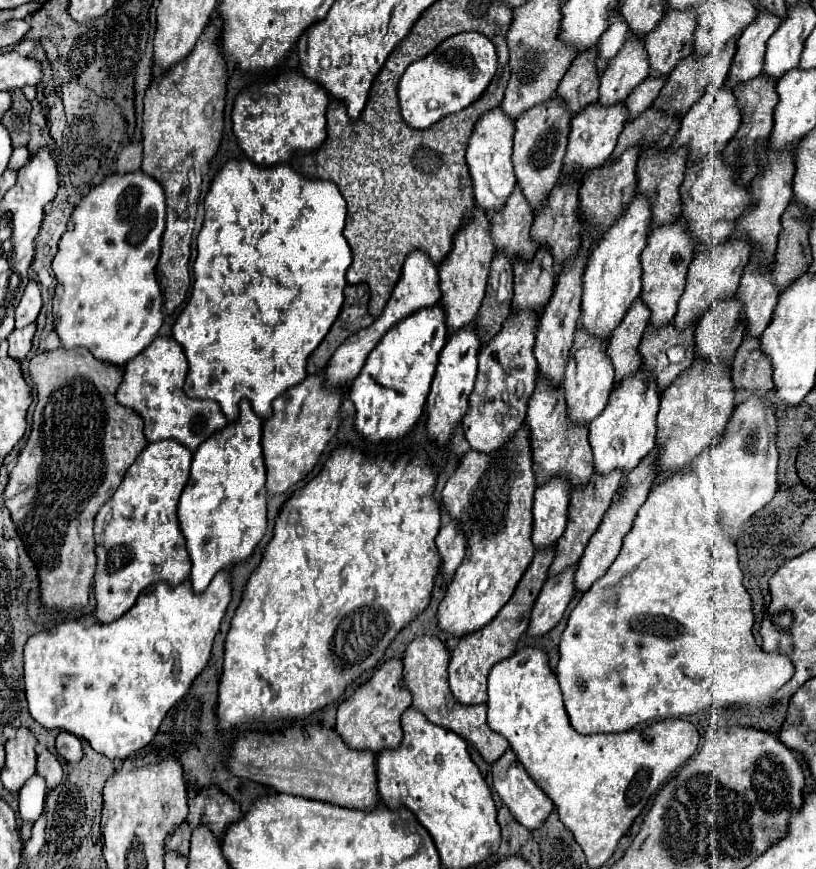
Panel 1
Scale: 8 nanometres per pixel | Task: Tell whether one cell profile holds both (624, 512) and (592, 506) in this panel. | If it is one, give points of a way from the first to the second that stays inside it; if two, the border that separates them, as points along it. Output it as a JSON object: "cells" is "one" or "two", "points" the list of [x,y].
{"cells":"two","points":[[574,568],[582,554],[584,554],[590,538],[592,538],[598,526],[602,523],[608,508],[615,504],[615,502]]}

